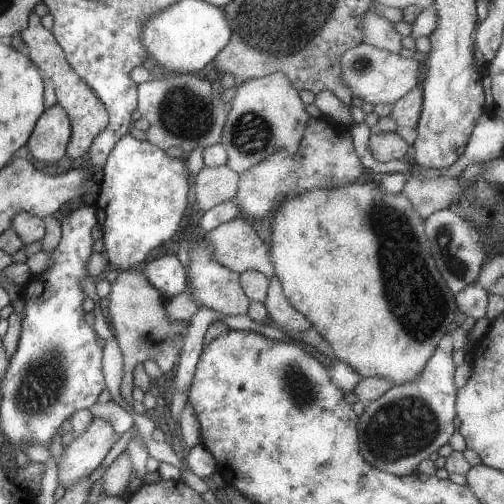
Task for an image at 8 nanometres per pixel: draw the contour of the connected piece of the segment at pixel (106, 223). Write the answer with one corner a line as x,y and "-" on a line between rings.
126,134
115,144
106,158
104,166
104,180
101,182
96,200
103,241
109,261
115,264
119,271
136,268
148,252
168,240
180,224
180,218
186,214
188,206
188,174
184,162
169,156
165,150
154,146
148,140
139,140
131,134

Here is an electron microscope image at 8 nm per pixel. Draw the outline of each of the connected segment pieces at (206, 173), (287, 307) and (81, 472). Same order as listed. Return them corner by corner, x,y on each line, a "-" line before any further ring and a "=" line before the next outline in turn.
204,166
195,177
194,196
198,210
210,210
222,202
234,200
239,192
241,175
224,166
=
274,276
270,279
269,289
265,300
265,306
272,318
273,325
277,328
282,326
288,332
306,332
312,327
311,320
292,306
283,290
281,280
=
93,418
88,424
86,432
80,436
74,435
74,440
62,450
62,456
58,458
58,485
65,489
74,486
76,482
80,482
82,478
90,476
92,472
101,464
102,460
110,452
112,446
122,437
122,434
116,434
112,430
112,426
106,420

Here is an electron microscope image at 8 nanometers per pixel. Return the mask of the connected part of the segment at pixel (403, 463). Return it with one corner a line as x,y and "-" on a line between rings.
436,350
435,356
428,362
426,368
416,380
406,384
394,385
382,396
366,406
359,420
360,446
364,458
372,466
396,476
408,476
418,470
420,462
434,455
440,446
448,444
452,434
456,432
452,420
456,416
454,400
456,400
456,386
454,386
454,362
450,353

